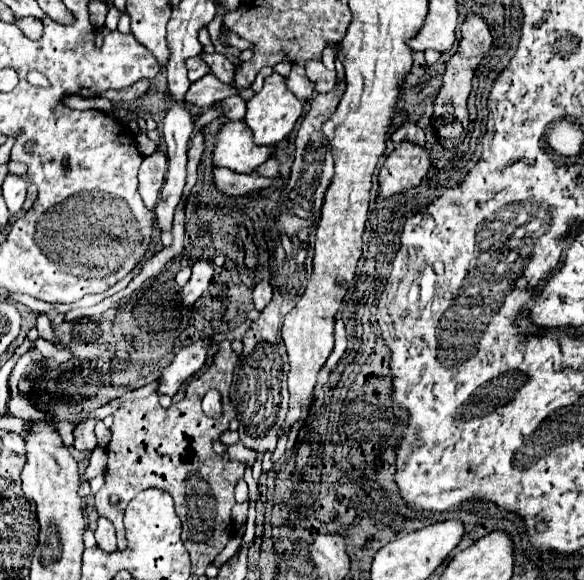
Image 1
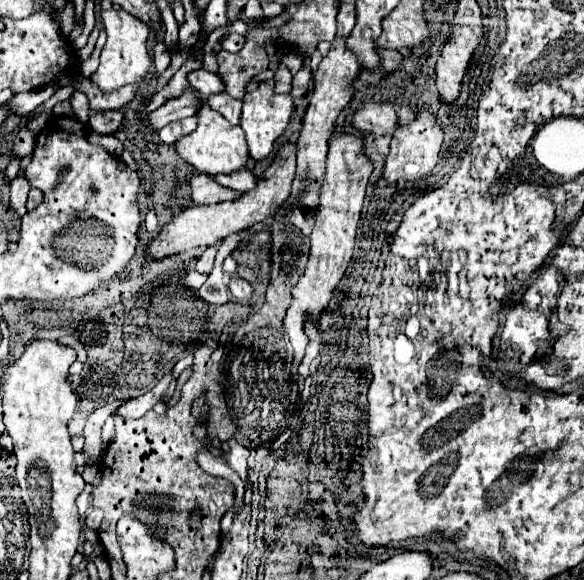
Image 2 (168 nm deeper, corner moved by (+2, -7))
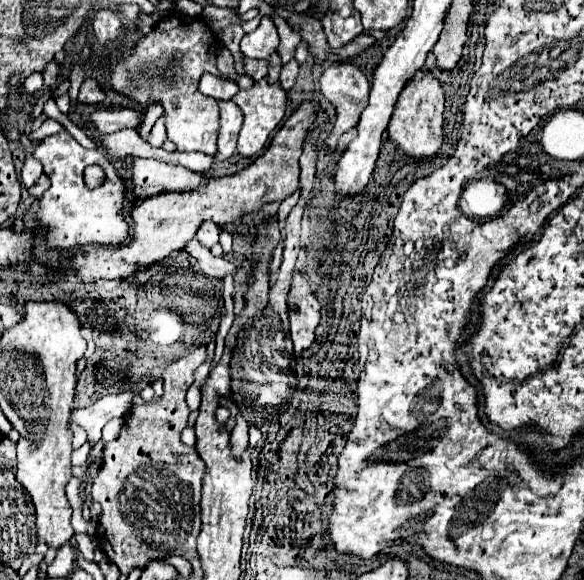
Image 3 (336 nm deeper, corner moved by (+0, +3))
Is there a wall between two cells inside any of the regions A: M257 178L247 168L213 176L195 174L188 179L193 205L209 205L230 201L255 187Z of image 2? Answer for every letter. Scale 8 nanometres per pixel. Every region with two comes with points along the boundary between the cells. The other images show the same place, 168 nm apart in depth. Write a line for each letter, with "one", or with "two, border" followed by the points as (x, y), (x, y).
A: two, border (211, 176), (210, 178), (214, 182), (241, 192)

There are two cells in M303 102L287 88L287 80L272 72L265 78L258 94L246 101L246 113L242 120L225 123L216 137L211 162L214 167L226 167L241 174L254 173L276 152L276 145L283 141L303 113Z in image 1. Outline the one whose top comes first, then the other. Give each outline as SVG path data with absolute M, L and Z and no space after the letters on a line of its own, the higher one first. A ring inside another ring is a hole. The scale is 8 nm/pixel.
M275 71L272 72L270 76L265 78L263 87L258 94L254 94L250 100L246 101L244 122L247 123L248 128L251 128L255 144L276 146L283 141L302 115L303 104L287 88L286 78Z
M242 120L225 123L216 137L211 162L214 167L226 167L241 174L254 173L276 152L276 146L260 146L253 140L253 132Z

